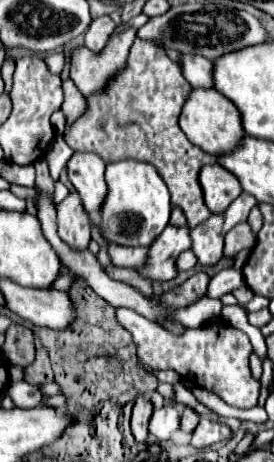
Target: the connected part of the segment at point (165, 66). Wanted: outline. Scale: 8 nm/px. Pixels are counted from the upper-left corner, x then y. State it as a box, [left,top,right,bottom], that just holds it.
[64,37,216,229]

